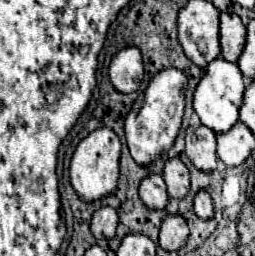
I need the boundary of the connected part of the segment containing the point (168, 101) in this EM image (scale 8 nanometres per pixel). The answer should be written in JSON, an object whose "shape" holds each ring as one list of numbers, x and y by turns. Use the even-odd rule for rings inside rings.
{"shape":[[168,69,168,71,160,71,154,75,154,79,150,81,148,89,144,91,144,101,140,105,140,109,132,109,126,117,126,141,128,141,128,149,132,159,142,165,142,167,150,167,154,161,160,159,160,155,164,151,168,151,180,131,182,125,182,117,184,117,184,107,186,107,186,91,188,87,188,79,182,71,176,69]]}

